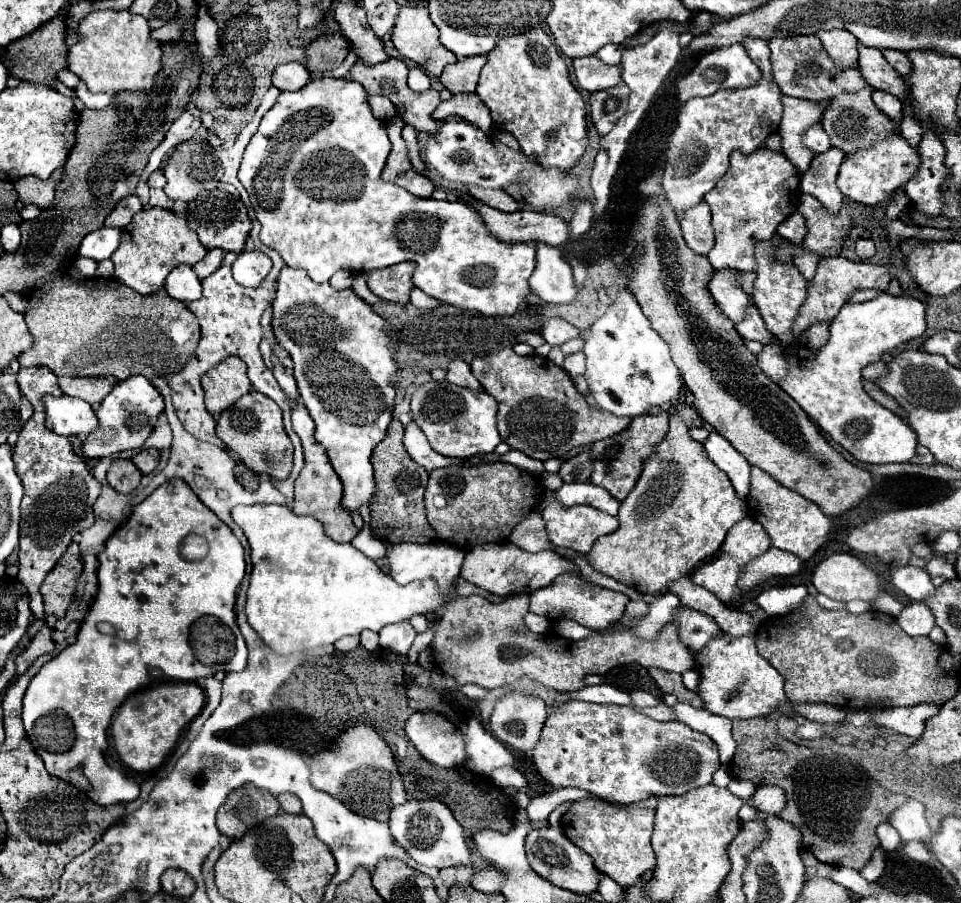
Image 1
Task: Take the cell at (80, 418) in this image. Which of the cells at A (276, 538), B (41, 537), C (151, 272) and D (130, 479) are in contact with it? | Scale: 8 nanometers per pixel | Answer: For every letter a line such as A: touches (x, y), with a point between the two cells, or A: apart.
A: apart
B: touches (45, 415)
C: apart
D: apart

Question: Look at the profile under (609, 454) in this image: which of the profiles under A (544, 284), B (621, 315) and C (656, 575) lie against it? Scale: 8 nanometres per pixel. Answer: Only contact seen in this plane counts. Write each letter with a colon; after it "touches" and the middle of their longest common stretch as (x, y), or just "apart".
A: apart
B: touches (649, 413)
C: touches (648, 458)

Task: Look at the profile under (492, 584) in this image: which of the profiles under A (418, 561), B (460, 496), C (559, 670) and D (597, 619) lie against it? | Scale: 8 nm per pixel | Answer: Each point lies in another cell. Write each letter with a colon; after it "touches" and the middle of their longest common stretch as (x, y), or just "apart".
A: touches (462, 563)
B: touches (486, 543)
C: touches (516, 594)
D: touches (552, 580)

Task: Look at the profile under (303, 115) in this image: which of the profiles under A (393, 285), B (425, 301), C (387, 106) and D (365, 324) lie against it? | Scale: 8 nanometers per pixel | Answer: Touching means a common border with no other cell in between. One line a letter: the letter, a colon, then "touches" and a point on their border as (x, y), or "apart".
A: touches (399, 263)
B: touches (428, 294)
C: touches (372, 111)
D: touches (306, 273)

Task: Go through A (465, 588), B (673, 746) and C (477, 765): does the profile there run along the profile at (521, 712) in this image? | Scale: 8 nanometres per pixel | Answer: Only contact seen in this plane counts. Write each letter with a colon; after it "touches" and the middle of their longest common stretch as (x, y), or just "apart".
A: apart
B: touches (540, 732)
C: touches (500, 740)

